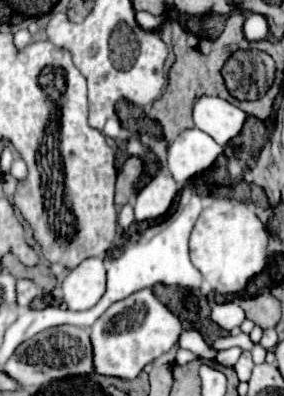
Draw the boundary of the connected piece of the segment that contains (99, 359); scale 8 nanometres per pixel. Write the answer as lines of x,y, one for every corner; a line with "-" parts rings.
140,289
130,297
114,303
90,329
94,345
94,367
100,375
134,379
142,367
168,353
182,333
180,317
174,315
152,289

